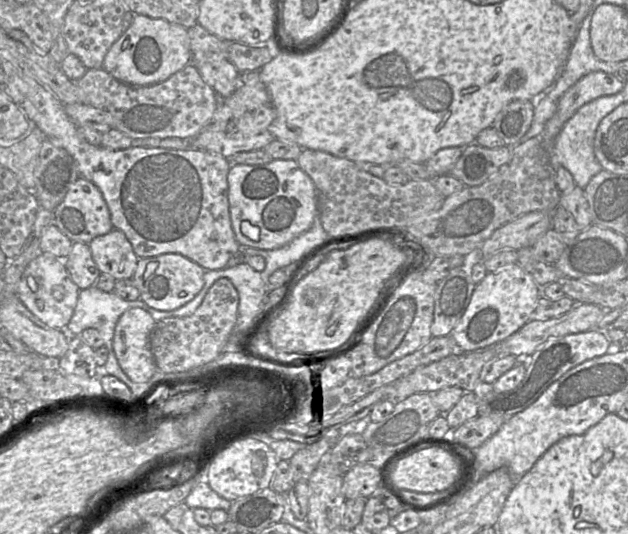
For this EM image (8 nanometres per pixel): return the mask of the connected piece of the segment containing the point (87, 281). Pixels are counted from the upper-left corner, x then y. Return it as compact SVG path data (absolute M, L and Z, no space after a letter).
M73 242L70 254L62 261L65 262L72 281L80 290L94 286L101 275L88 244Z

